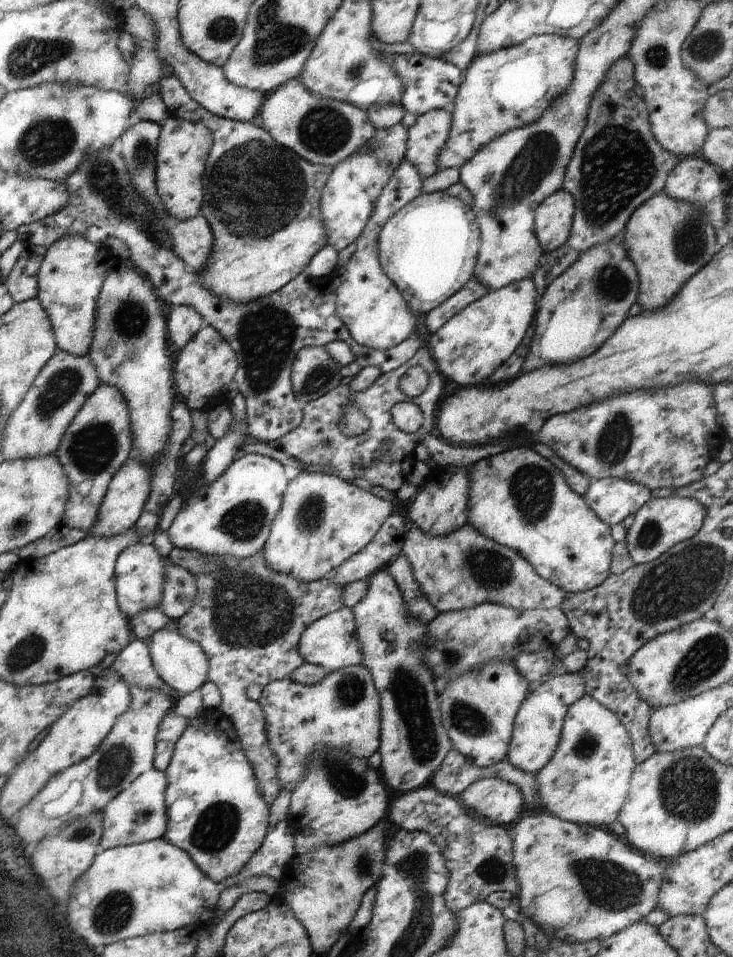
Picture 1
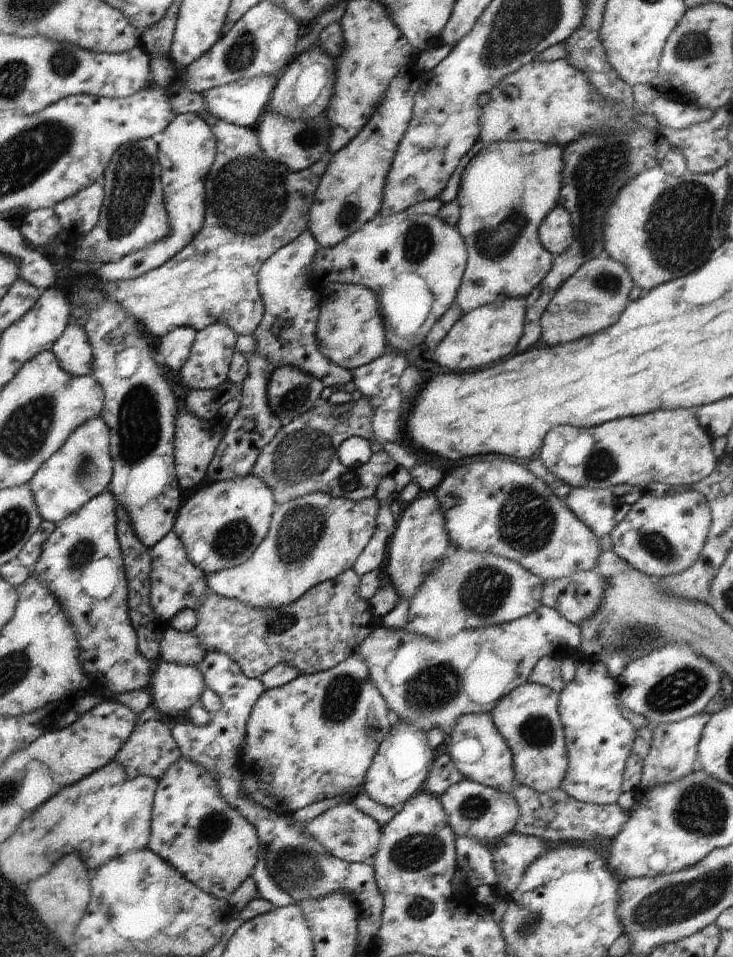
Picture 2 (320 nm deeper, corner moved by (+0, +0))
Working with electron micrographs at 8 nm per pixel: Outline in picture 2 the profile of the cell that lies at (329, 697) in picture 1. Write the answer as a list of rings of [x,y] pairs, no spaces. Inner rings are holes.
[[[350,655],[346,660],[337,664],[333,669],[320,671],[311,675],[298,675],[292,682],[284,686],[265,689],[260,698],[253,704],[250,716],[245,726],[245,745],[241,748],[238,758],[238,768],[242,770],[241,790],[246,797],[252,799],[256,804],[262,804],[264,808],[272,810],[281,815],[290,816],[293,812],[306,808],[311,804],[326,800],[326,798],[336,798],[336,796],[348,796],[354,792],[354,788],[362,786],[366,773],[374,760],[375,754],[381,742],[390,732],[392,725],[388,722],[388,705],[376,685],[372,682],[370,671],[364,659],[358,655]]]

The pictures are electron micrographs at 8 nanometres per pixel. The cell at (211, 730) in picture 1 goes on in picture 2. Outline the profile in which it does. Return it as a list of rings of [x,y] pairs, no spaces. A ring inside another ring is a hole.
[[[181,756],[168,768],[158,782],[151,817],[147,847],[200,890],[226,899],[251,876],[261,848],[256,829],[220,796],[215,778],[200,765]]]

